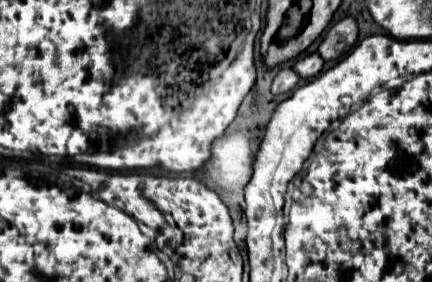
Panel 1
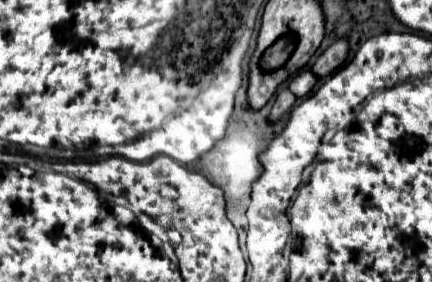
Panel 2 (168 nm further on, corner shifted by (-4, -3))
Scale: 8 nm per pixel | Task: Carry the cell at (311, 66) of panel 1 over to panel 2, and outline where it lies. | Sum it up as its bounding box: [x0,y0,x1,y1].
[290,70,318,98]

